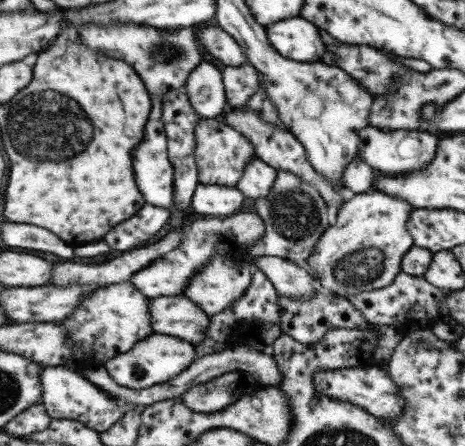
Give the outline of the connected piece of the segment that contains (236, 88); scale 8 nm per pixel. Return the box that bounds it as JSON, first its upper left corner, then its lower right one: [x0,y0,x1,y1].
[221,64,261,107]

